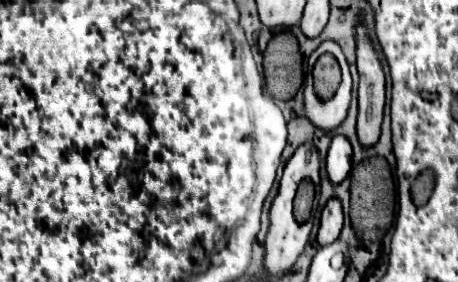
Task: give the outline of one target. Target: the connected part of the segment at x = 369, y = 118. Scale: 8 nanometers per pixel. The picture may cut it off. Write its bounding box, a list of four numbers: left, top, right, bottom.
[356,25,384,147]

